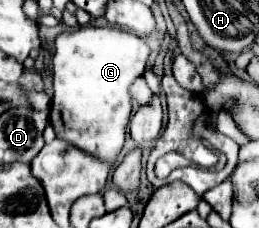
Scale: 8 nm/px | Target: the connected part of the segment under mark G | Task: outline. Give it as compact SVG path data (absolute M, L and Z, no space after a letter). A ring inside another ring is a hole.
M85 25L63 31L55 37L53 55L53 103L49 123L57 139L113 161L125 141L125 127L131 119L129 87L147 65L147 45L133 33L111 25Z

